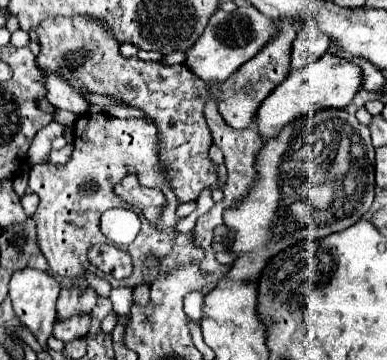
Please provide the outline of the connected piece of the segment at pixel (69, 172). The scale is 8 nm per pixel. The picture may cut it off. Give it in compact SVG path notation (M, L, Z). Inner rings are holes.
M81 114L75 122L73 132L73 156L67 164L55 166L55 164L41 164L33 166L29 170L29 188L39 196L39 208L33 214L33 220L37 222L37 234L39 234L39 248L43 256L47 258L53 274L63 276L81 276L83 268L91 270L91 262L87 260L87 252L91 246L99 242L107 242L103 232L99 230L99 218L109 208L131 208L127 202L119 200L113 194L115 178L123 178L131 172L139 176L139 182L149 188L165 188L159 172L159 158L157 158L157 128L147 120L137 118L115 118L109 114Z

